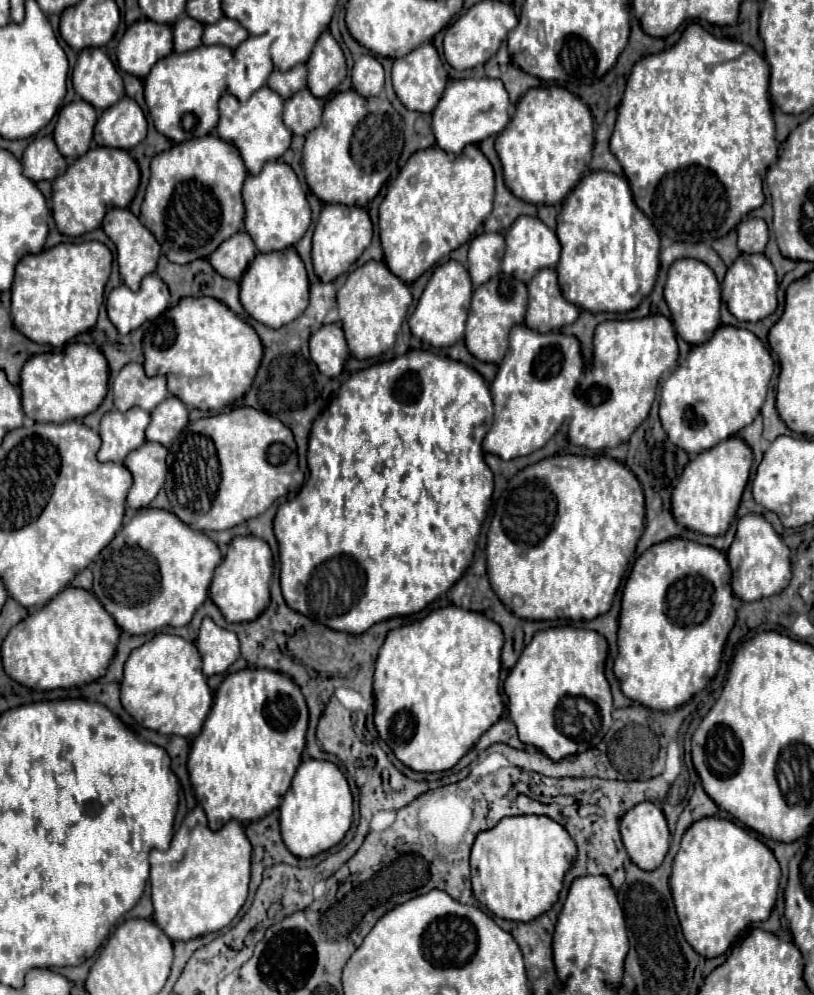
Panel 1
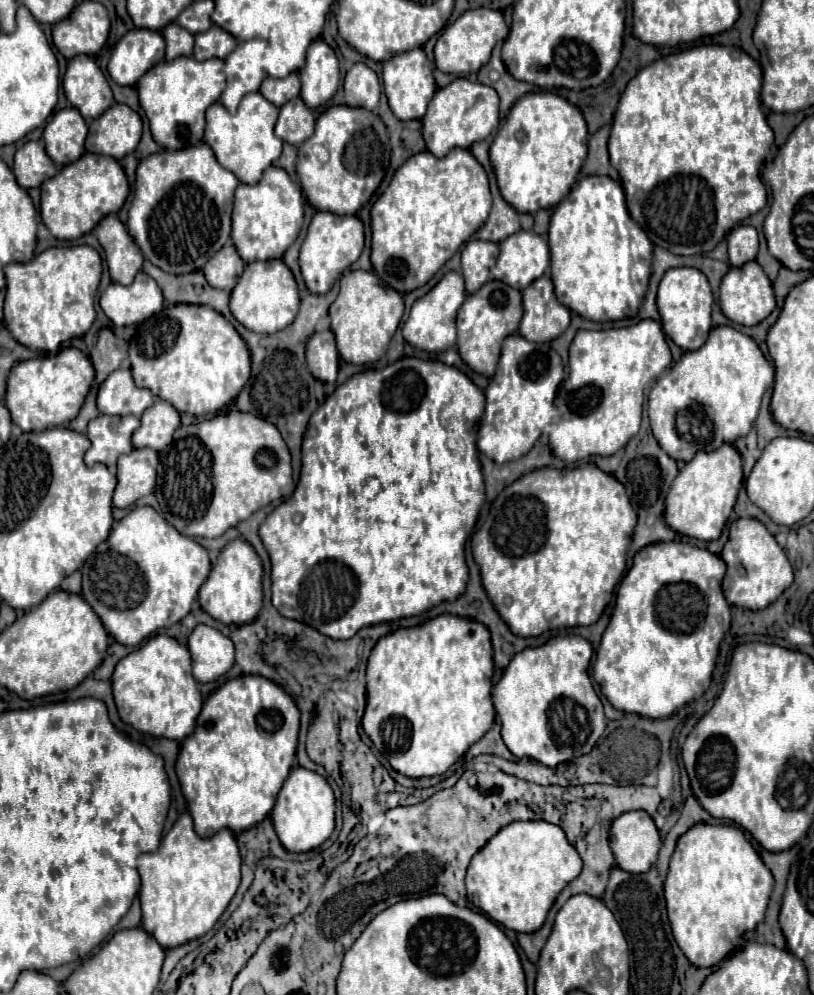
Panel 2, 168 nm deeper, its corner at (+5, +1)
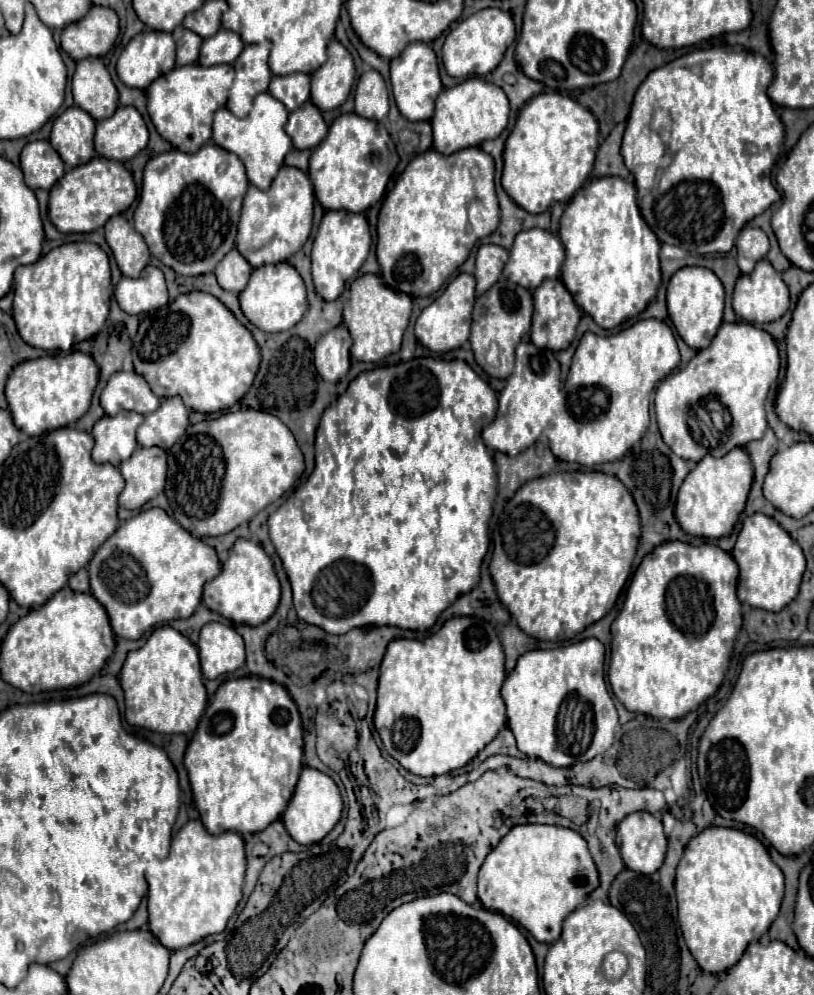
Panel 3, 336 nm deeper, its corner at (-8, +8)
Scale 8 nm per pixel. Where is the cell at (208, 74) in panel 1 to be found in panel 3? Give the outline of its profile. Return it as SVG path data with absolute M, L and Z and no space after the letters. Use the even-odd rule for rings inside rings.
M199 64L177 66L171 72L167 72L165 76L159 76L145 92L145 96L147 96L147 112L151 116L151 122L155 124L157 132L161 134L161 138L171 142L173 148L177 148L181 152L197 152L211 138L213 114L215 114L215 110L225 106L231 84L233 84L233 68L229 64L219 64L219 66L209 66L209 68L203 68Z

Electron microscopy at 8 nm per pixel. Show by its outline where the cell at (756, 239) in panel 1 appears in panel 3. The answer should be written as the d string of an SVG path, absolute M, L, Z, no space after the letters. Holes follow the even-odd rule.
M745 226L737 236L737 266L741 274L751 274L753 266L769 252L769 240L761 228Z

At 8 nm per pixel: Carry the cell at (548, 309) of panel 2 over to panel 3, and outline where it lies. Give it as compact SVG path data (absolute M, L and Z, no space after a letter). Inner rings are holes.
M545 280L545 284L541 284L537 292L533 292L533 300L535 300L535 312L531 326L531 342L537 344L537 348L549 348L553 352L569 348L569 344L575 338L575 328L581 320L581 310L569 296L567 288L561 284L561 280Z

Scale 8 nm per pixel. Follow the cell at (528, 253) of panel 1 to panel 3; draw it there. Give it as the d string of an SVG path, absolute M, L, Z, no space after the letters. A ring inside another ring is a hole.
M533 228L529 232L519 232L515 236L515 244L509 250L509 262L503 268L503 276L509 282L515 282L527 290L535 290L543 280L559 278L563 260L565 260L565 250L563 250L561 240L547 230Z

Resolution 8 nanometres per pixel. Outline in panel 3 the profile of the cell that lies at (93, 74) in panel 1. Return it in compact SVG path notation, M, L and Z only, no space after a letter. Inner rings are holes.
M85 58L77 62L71 90L75 104L85 110L93 120L109 118L117 110L117 88L99 58Z

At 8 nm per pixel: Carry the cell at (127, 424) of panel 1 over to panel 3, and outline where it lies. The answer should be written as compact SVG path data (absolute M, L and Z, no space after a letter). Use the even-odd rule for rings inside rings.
M119 412L117 416L103 416L93 426L93 462L103 464L109 462L113 466L119 466L123 460L127 460L135 448L135 430L141 424L143 416L137 412Z

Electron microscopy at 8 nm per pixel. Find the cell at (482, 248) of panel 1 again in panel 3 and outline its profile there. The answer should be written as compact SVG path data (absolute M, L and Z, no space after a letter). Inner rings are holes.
M495 244L479 246L477 262L475 262L477 296L487 292L499 280L507 258L509 258L509 252L505 248L501 248L501 246L495 246Z

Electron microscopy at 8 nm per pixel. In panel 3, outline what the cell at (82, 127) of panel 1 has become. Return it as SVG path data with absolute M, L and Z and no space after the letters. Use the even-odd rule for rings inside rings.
M77 106L67 108L55 120L49 142L67 168L87 164L93 158L93 128L95 120Z

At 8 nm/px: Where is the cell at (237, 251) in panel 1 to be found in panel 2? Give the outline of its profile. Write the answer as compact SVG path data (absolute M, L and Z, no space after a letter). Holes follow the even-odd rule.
M228 243L204 265L202 271L208 279L208 283L212 283L212 287L232 291L232 287L236 285L238 277L244 271L244 265L246 263L238 255L236 247L232 243Z

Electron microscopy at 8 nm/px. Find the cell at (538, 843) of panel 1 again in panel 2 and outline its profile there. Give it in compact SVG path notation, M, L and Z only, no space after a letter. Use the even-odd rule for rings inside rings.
M542 819L508 823L472 857L466 873L468 901L506 929L538 931L558 893L580 871L582 859L560 827Z

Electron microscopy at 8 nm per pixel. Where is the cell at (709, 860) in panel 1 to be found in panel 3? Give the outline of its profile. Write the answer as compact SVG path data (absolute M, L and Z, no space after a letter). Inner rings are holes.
M705 828L705 832L697 834L685 848L683 858L677 866L675 878L675 894L677 894L677 920L683 932L683 938L697 960L703 972L719 974L729 970L743 954L749 942L759 940L775 920L781 898L783 898L783 872L769 858L763 844L741 830L735 828Z

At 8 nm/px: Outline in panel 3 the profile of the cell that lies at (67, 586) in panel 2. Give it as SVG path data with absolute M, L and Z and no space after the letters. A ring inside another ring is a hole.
M81 568L81 572L77 572L69 578L69 588L77 590L77 592L89 592L89 574L85 568Z

